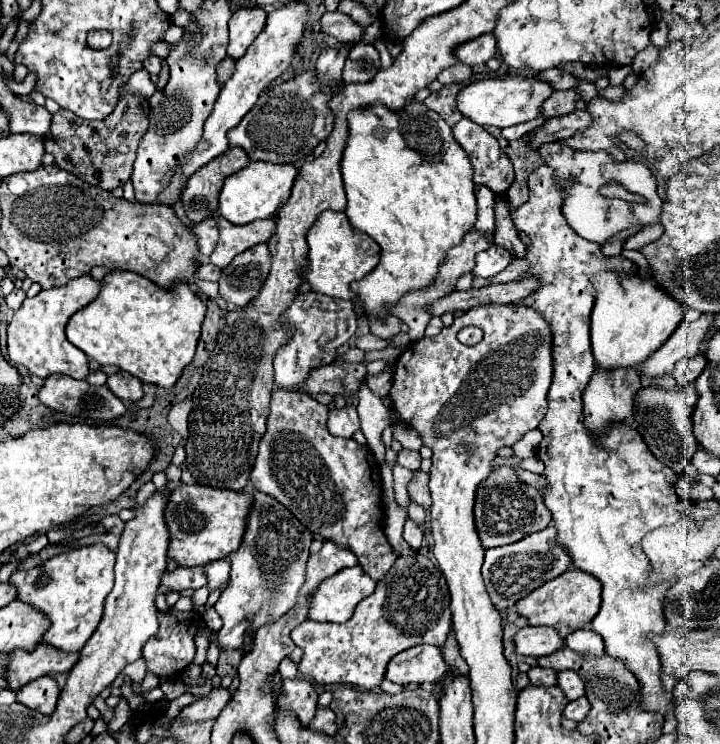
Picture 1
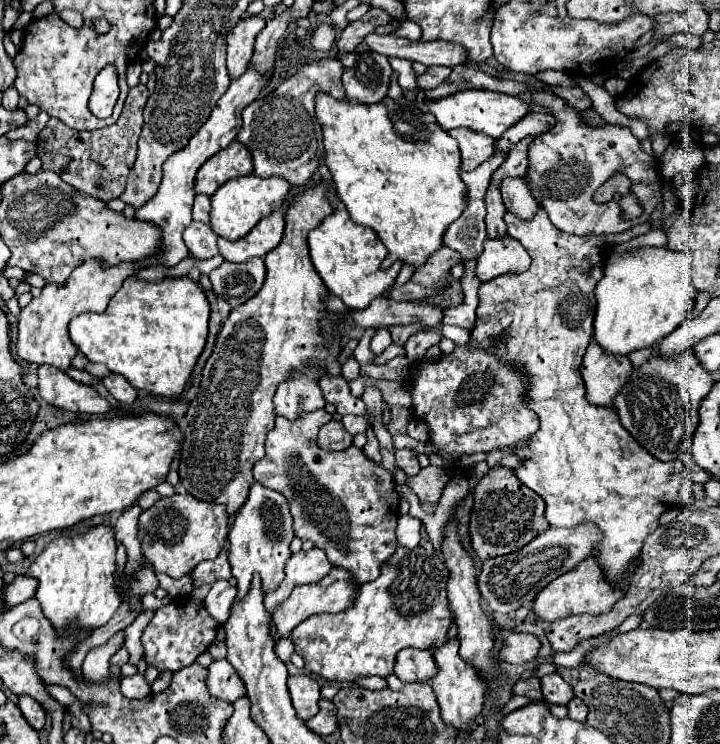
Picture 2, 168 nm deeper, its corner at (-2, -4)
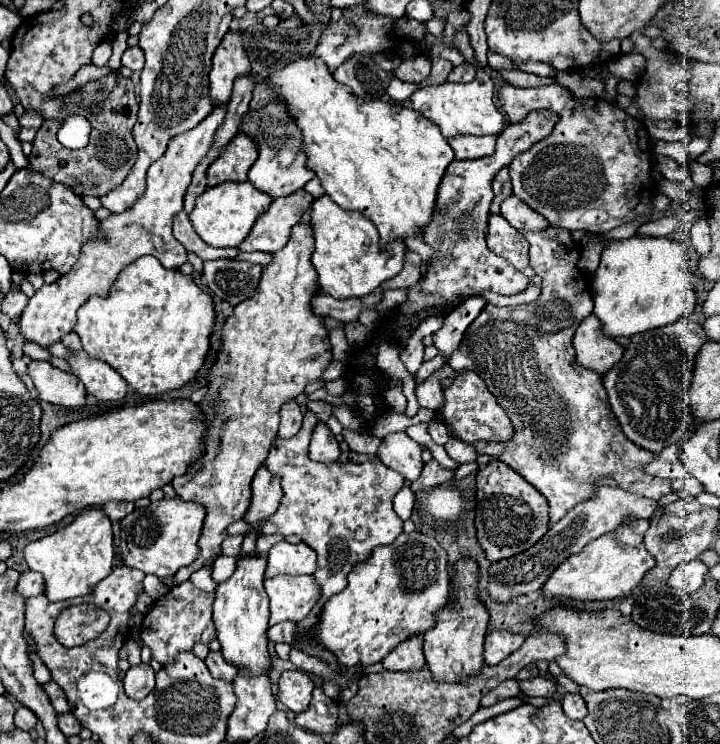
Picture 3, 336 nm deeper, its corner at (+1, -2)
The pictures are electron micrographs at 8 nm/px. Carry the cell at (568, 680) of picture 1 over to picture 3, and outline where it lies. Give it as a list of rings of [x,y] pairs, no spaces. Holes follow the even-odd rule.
[[[537,676],[537,678],[529,678],[519,682],[519,688],[525,696],[545,696],[545,698],[553,698],[557,694],[557,684],[549,678]]]

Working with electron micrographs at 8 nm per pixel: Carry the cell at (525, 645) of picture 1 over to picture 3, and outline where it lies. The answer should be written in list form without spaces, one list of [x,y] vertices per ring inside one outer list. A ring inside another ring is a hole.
[[[491,632],[485,636],[485,664],[493,666],[505,660],[509,654],[513,654],[521,644],[525,642],[523,634],[513,634],[513,632]]]

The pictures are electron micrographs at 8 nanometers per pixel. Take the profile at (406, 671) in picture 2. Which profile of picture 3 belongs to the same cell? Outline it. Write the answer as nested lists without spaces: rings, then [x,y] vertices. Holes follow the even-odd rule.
[[[413,636],[411,640],[401,642],[397,648],[393,648],[393,652],[389,652],[389,656],[385,656],[383,666],[387,670],[405,670],[405,672],[413,672],[417,668],[425,666],[425,656],[423,656],[423,636]]]

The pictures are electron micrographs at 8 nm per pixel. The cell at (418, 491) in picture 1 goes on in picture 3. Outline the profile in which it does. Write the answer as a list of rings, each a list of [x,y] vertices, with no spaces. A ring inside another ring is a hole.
[[[431,460],[429,464],[423,466],[423,472],[421,476],[411,482],[411,490],[413,492],[421,492],[421,490],[431,490],[431,488],[437,488],[445,482],[449,482],[453,478],[453,470],[447,470],[443,466],[439,466],[439,462]]]

